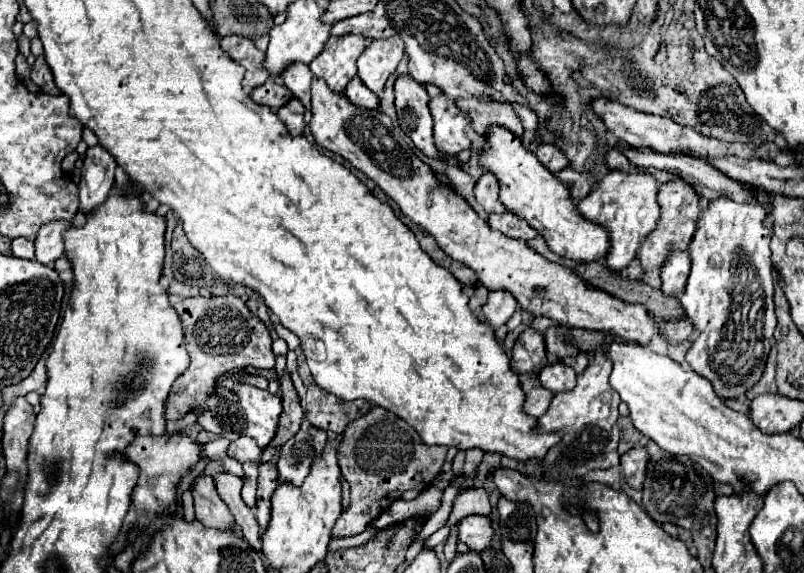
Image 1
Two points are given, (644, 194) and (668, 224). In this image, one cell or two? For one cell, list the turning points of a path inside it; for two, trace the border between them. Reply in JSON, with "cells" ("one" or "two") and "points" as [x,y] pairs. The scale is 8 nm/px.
{"cells":"two","points":[[636,257],[642,242],[646,240],[658,225],[661,214],[657,199],[659,188]]}

